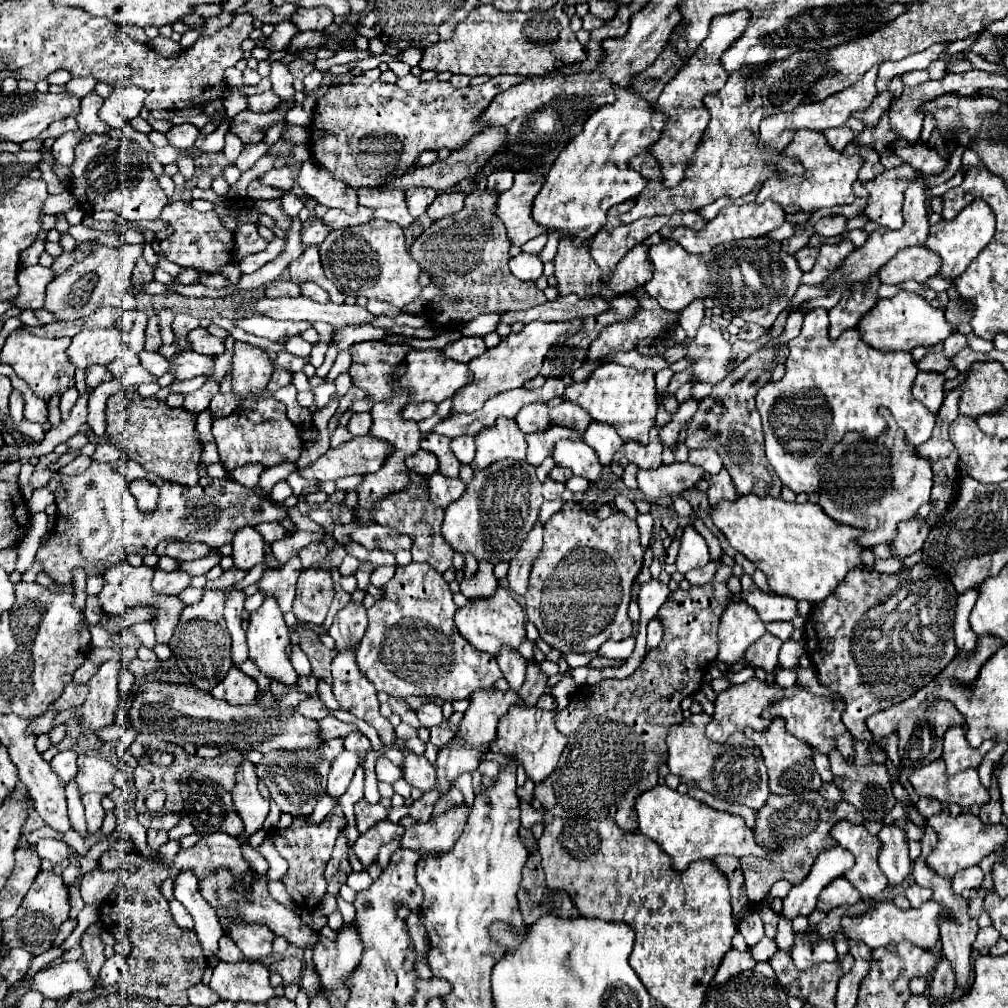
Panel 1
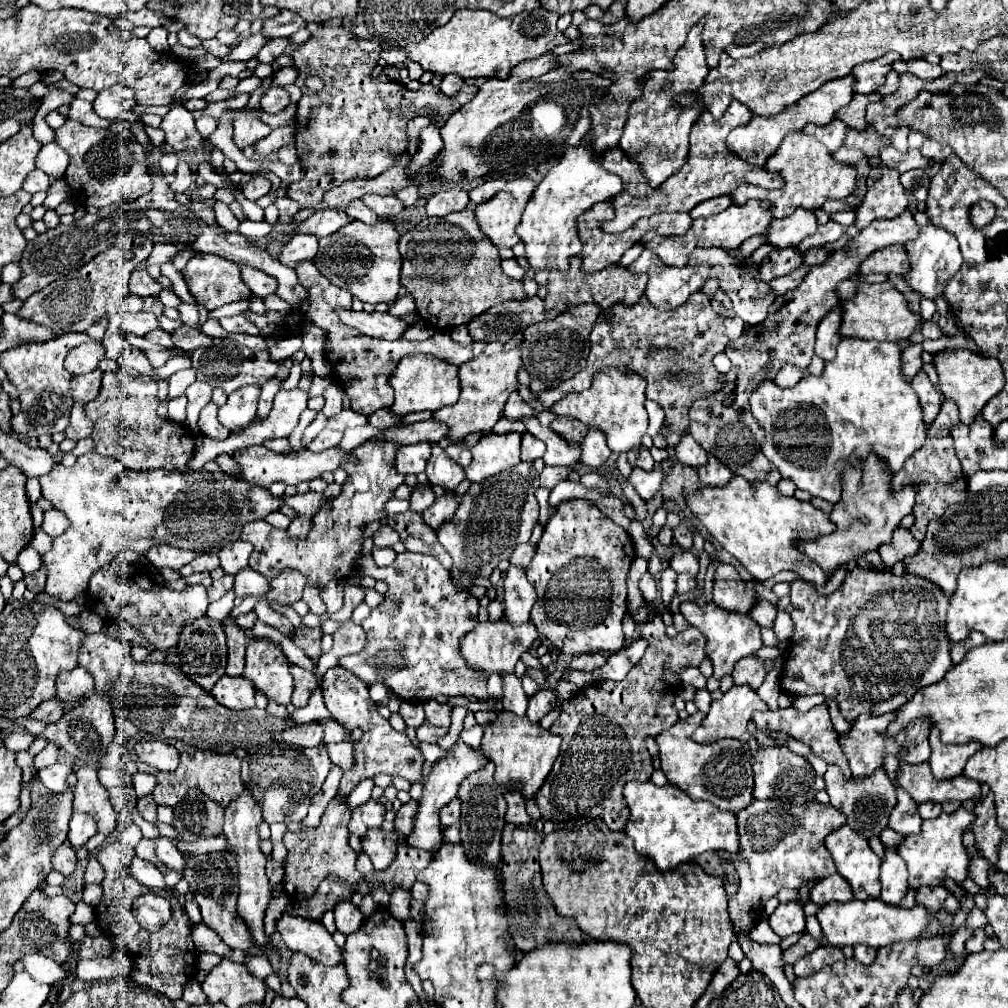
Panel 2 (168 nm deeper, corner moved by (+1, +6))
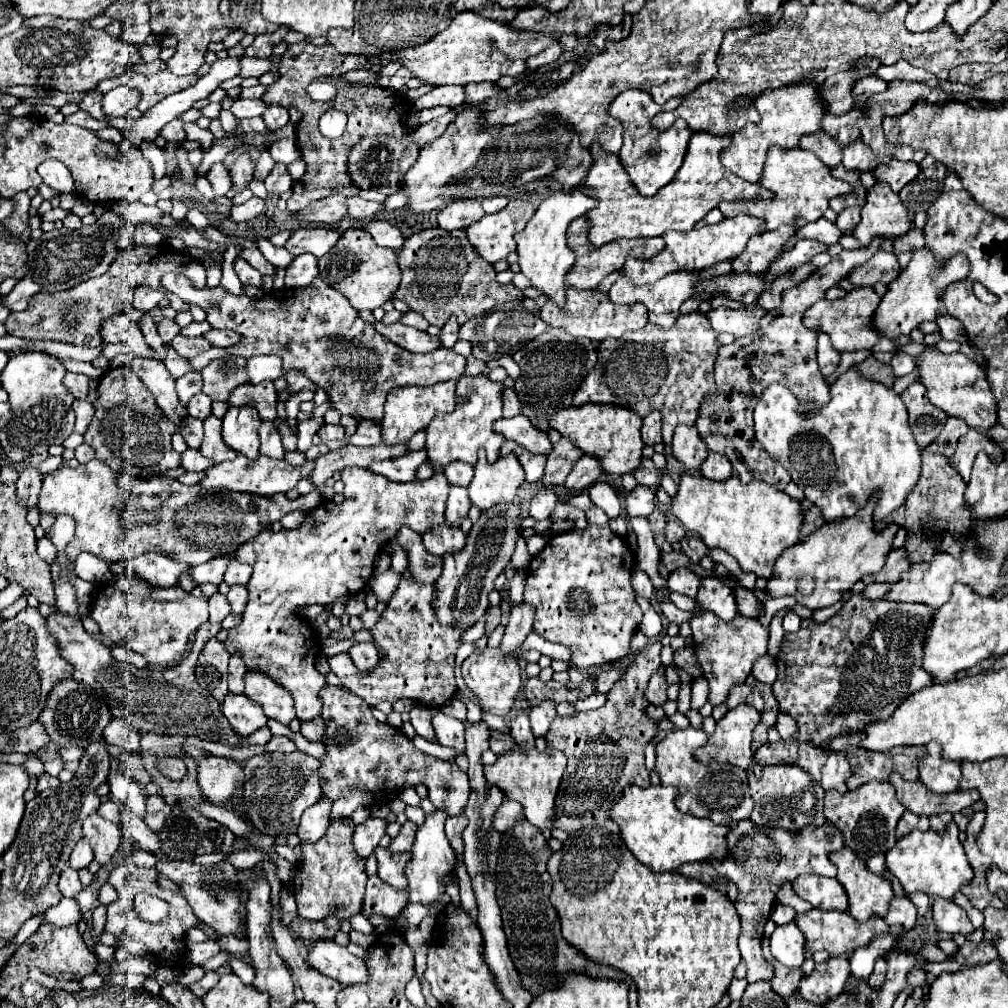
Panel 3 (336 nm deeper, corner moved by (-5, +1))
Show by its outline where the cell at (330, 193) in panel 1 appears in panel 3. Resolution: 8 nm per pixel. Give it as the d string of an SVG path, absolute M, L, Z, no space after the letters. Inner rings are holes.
M369 221L365 229L371 233L371 237L375 239L375 243L379 247L389 247L393 251L399 251L403 241L405 241L401 231L387 221Z

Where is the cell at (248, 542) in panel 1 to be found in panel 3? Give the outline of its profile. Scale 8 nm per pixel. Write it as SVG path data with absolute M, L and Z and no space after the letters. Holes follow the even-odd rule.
M231 557L229 565L223 573L223 581L227 585L247 585L247 581L251 579L251 573L253 573L251 565L243 565L235 557Z

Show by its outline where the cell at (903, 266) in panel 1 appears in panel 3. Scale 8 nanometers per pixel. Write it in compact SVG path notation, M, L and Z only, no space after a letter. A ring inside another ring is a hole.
M877 251L875 257L871 257L865 265L861 265L849 273L849 281L855 287L873 287L875 283L889 285L891 281L897 279L899 271L901 269L899 269L897 257L893 253Z

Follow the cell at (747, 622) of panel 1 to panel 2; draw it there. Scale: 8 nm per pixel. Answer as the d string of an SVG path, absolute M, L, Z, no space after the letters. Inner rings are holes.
M683 602L681 604L681 614L687 618L689 624L695 624L707 636L707 650L705 652L713 660L713 676L715 678L731 674L733 666L737 664L739 658L749 656L749 654L757 652L763 646L763 642L761 642L761 628L749 614L723 612L723 608L719 608L713 602L709 602L703 608L697 606L695 602Z

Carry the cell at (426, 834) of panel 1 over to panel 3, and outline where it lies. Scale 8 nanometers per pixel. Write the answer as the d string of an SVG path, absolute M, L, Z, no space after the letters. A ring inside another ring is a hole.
M377 875L369 877L367 881L367 891L365 891L365 907L361 913L369 919L371 915L379 917L397 917L405 905L407 905L409 891L397 891L387 887Z

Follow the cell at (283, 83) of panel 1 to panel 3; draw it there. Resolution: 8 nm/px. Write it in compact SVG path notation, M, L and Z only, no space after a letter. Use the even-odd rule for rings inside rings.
M269 105L267 111L263 113L263 121L265 121L269 131L277 131L277 129L287 125L289 111L285 107L279 107L279 105Z

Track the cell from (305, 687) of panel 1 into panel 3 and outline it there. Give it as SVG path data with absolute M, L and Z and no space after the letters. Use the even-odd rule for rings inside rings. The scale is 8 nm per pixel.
M347 467L341 473L341 479L345 483L345 501L341 505L315 507L313 511L307 513L301 527L293 529L293 531L281 529L281 531L273 533L271 529L265 529L257 537L243 543L235 553L235 559L239 559L241 563L249 563L253 567L253 575L247 583L249 599L247 599L247 607L243 611L241 623L237 627L229 629L229 635L223 645L231 655L239 653L249 671L265 673L267 677L271 677L273 681L283 685L295 701L295 711L297 711L299 721L311 721L321 715L319 691L325 687L325 677L315 669L315 659L319 655L319 649L307 647L305 635L299 637L299 633L297 633L297 637L295 635L289 637L291 625L295 623L295 617L297 617L297 609L313 605L313 603L329 605L339 597L349 597L353 593L363 591L367 587L367 581L373 575L375 557L391 539L395 539L395 535L401 527L409 527L415 533L423 535L429 529L445 523L443 511L445 511L445 503L447 503L449 483L447 483L444 473L435 472L431 478L422 481L395 483L395 481L389 481L387 477L375 475L367 469Z

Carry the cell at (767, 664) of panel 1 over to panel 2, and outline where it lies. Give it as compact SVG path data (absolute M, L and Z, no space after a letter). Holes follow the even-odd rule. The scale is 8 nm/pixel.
M755 654L755 656L743 658L743 660L739 660L739 662L735 664L733 680L735 680L735 684L749 684L751 688L757 690L757 688L763 684L765 674L767 674L765 662L759 660L757 654Z

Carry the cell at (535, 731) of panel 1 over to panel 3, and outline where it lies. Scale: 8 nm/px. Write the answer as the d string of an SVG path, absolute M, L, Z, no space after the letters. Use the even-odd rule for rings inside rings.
M519 747L513 749L509 755L501 755L495 765L487 765L483 769L485 779L499 789L503 789L507 799L519 801L523 805L525 819L535 825L537 829L553 829L555 819L555 795L559 791L559 783L567 765L567 757L561 751L547 749L547 751L521 751Z

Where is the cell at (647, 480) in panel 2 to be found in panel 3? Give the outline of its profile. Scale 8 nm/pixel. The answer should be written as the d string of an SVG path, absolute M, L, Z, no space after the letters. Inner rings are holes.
M637 485L625 499L627 515L631 517L649 517L655 509L655 491L651 487Z

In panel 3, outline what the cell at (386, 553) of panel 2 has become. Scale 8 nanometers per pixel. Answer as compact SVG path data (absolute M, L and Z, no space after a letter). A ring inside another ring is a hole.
M387 569L383 573L375 573L369 579L369 587L375 593L379 603L385 603L385 605L389 603L389 597L393 597L393 589L397 589L399 579L401 579L401 575L395 573L393 569Z

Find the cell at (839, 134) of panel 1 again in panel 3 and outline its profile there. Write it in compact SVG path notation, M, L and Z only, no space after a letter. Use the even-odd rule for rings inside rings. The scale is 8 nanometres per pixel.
M823 131L801 137L799 147L815 153L827 167L835 167L835 165L841 163L841 147L829 135L825 135Z

